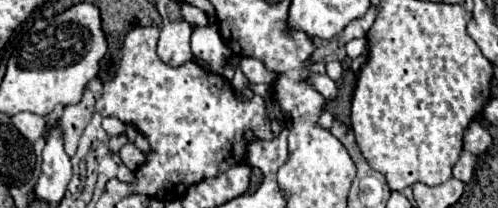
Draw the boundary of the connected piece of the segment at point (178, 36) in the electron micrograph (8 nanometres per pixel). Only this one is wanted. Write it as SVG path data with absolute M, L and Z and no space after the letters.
M183 18L161 26L159 44L157 44L159 58L169 66L181 66L183 62L191 60L193 58L191 46L189 46L191 34L193 34L193 28Z

